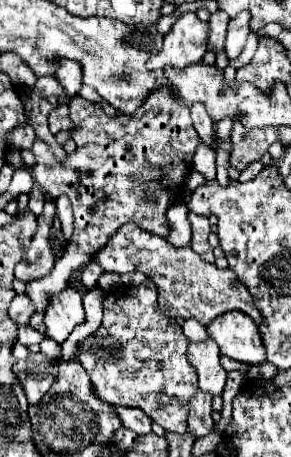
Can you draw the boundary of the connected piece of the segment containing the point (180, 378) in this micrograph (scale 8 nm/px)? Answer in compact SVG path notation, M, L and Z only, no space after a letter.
M145 280L141 286L123 286L119 290L113 290L107 294L103 308L103 322L97 332L87 338L87 354L83 354L83 362L79 362L91 376L97 396L111 406L141 408L153 422L161 424L169 432L187 432L187 404L197 390L197 372L185 356L187 338L181 326L175 322L175 318L161 314L161 308L157 306L157 286Z

